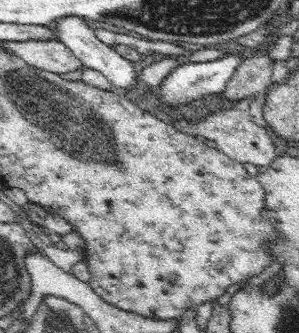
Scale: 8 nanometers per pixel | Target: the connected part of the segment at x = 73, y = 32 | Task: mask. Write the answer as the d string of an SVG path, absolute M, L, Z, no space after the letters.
M67 16L57 20L56 38L64 43L75 57L78 57L87 68L95 69L102 73L112 84L117 87L134 87L137 84L137 77L139 76L138 67L135 67L133 57L124 58L117 53L113 47L105 44L95 34L93 28L85 18L79 16Z

